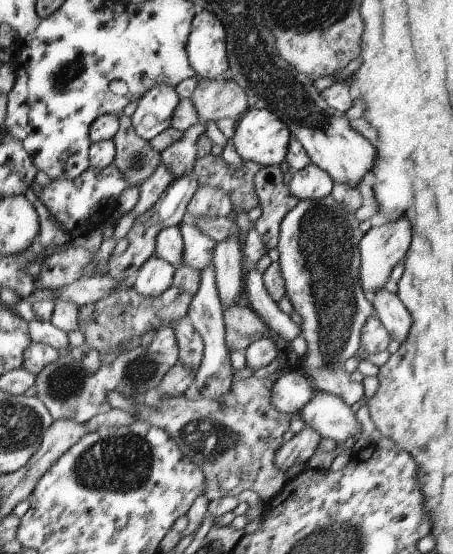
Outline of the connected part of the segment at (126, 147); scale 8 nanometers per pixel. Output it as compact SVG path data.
M123 114L118 117L118 131L112 137L115 155L110 165L114 165L126 179L128 187L139 188L161 164L160 152L154 151L148 141L134 133L130 118Z

